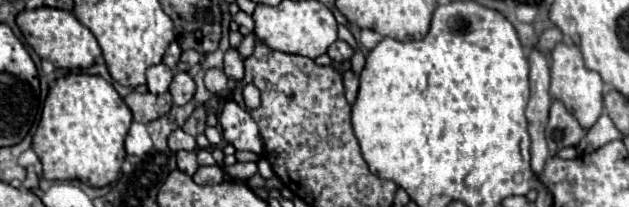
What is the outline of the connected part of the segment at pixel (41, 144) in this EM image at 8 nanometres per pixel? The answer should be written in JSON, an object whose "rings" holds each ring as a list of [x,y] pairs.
{"rings":[[[68,74],[68,76],[58,78],[56,86],[46,96],[42,120],[32,138],[32,150],[38,154],[44,166],[42,176],[46,180],[80,180],[82,184],[88,184],[92,188],[100,188],[100,186],[114,182],[126,158],[124,138],[128,134],[130,124],[132,124],[130,108],[120,98],[120,94],[114,90],[114,86],[106,82],[102,76]]]}

